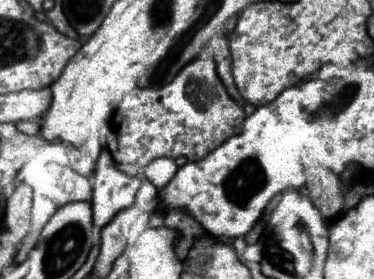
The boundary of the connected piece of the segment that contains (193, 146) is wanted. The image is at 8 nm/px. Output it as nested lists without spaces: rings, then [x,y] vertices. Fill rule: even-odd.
[[[200,53],[162,87],[134,87],[120,101],[116,163],[144,167],[158,157],[204,159],[228,137],[242,131],[244,109],[226,93],[210,53]],[[226,135],[226,137],[224,137]]]

